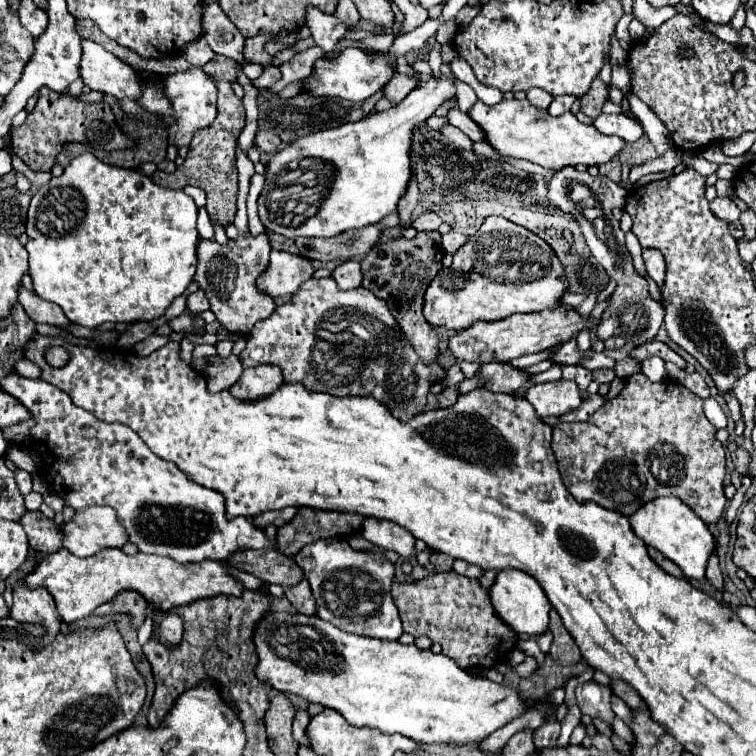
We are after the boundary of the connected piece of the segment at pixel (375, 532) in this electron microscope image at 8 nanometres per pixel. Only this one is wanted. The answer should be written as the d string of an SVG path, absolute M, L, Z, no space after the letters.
M366 518L364 526L360 528L360 534L384 548L384 550L394 550L398 552L402 558L410 558L414 554L414 536L408 534L408 530L404 530L398 524L392 524L388 520L378 520L378 518Z

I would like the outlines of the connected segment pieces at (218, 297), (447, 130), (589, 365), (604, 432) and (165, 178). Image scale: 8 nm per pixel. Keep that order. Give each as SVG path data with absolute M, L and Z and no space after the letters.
M266 234L260 236L238 236L238 240L228 244L218 244L210 240L200 240L198 244L198 270L194 280L206 292L210 300L210 310L214 312L216 320L230 332L250 334L252 326L260 318L268 318L274 312L276 304L270 296L260 294L256 288L256 278L268 266L270 256L270 242Z
M446 124L446 126L442 126L440 128L440 132L454 144L454 146L458 146L458 148L464 148L464 150L472 150L472 140L466 136L466 134L462 134L460 130L456 130L456 126L452 126L452 124Z
M588 349L583 353L579 364L584 368L593 371L599 368L614 369L616 362L605 356L603 353L597 353L591 349Z
M636 372L632 376L626 378L626 384L624 388L620 390L620 394L606 402L602 408L598 408L586 422L574 422L574 424L556 424L554 426L554 438L552 438L552 450L556 454L556 460L558 460L558 470L560 470L560 476L562 476L562 482L564 486L568 488L568 492L572 492L572 496L578 500L578 502L596 502L598 506L602 508L608 508L608 510L616 510L624 516L628 514L634 514L638 508L640 508L640 502L648 502L648 500L654 500L658 496L678 496L684 504L688 504L706 524L712 524L712 522L718 522L724 508L726 508L726 496L724 496L724 468L726 468L726 458L724 458L724 446L716 440L716 428L714 424L704 416L704 410L702 410L702 398L698 398L696 394L692 394L688 388L676 384L674 380L664 380L664 382L650 382L642 372Z
M216 56L212 62L204 64L202 70L210 76L216 78L216 88L218 88L218 114L212 122L212 126L206 126L204 130L196 130L190 142L190 152L184 160L182 166L176 168L176 172L166 174L156 170L150 178L158 186L166 188L178 188L182 190L184 186L198 186L206 192L206 210L212 222L218 222L220 226L226 226L234 220L236 214L236 196L238 196L238 172L236 172L236 156L234 156L234 146L236 140L246 124L246 114L242 100L234 96L232 92L232 82L236 80L236 62L226 56Z

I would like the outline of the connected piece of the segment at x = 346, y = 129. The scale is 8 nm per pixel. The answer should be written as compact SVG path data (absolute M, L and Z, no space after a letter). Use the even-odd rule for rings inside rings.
M454 74L432 76L430 80L416 86L398 106L386 112L374 112L358 122L348 122L332 130L320 130L308 134L308 138L298 138L296 142L282 146L266 162L266 184L258 196L258 216L268 232L276 232L284 238L296 240L298 236L324 236L332 238L350 228L362 228L368 224L378 224L384 216L396 210L408 180L410 180L410 150L412 150L412 128L434 114L434 110L446 100L456 96ZM270 198L282 198L276 206L268 208Z

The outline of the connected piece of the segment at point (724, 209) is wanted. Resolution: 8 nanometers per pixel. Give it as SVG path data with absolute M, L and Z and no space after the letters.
M720 196L714 198L710 202L710 210L714 212L714 216L718 216L720 220L726 220L726 222L736 222L740 218L740 210L730 198L720 198Z

